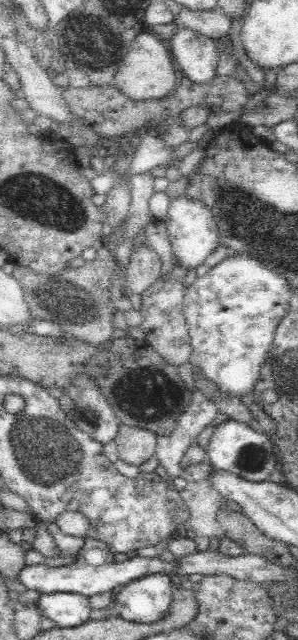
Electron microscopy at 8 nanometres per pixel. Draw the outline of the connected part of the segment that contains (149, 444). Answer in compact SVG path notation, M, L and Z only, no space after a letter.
M121 423L114 441L123 462L141 467L154 457L157 438L158 435L148 429Z

